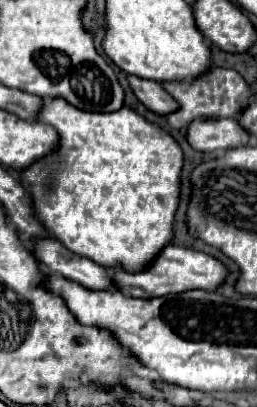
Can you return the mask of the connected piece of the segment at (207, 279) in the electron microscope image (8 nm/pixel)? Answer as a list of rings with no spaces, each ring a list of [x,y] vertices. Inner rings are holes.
[[[166,246],[162,254],[156,258],[156,262],[148,270],[138,274],[128,274],[122,268],[106,268],[106,270],[110,276],[114,276],[112,280],[116,288],[122,290],[122,294],[134,298],[156,298],[186,290],[218,290],[228,278],[228,268],[220,260],[204,252],[196,252],[182,246]]]

